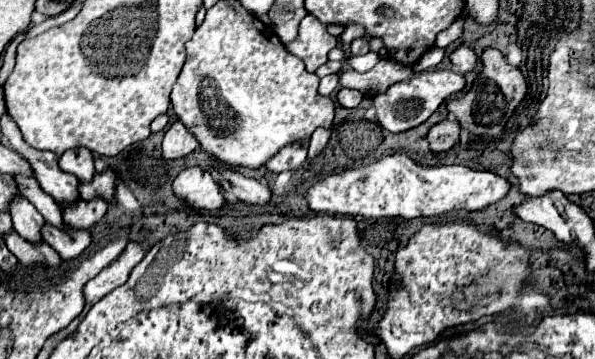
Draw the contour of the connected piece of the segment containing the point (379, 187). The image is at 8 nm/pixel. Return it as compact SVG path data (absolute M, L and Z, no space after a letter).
M391 153L379 161L359 167L345 169L341 173L327 175L325 179L311 185L303 197L307 207L315 213L331 215L363 215L363 217L439 217L453 211L479 211L509 191L505 177L491 171L477 171L463 165L417 165L407 153Z

